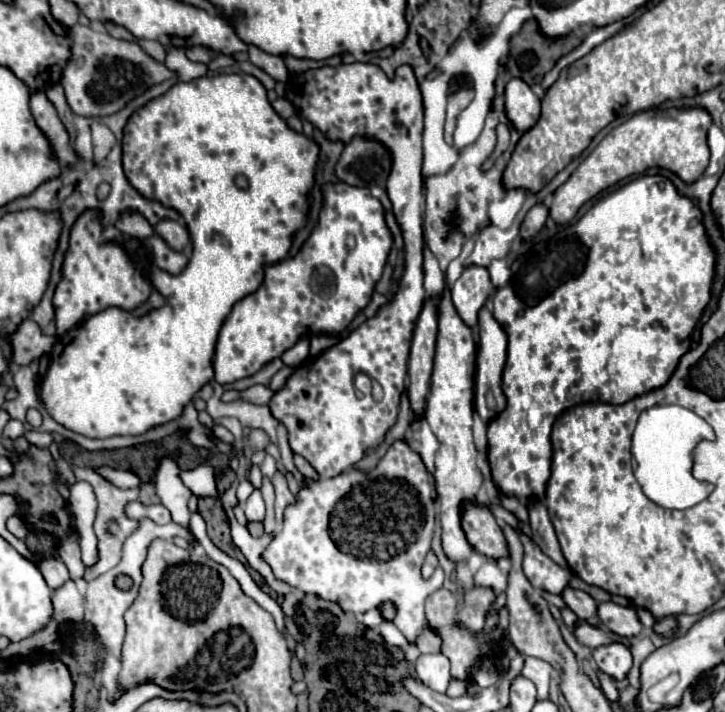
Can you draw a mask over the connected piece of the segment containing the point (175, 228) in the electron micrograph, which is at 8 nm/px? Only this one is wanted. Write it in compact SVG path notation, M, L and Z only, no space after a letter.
M162 220L156 224L156 234L176 252L182 252L188 244L188 230L176 220Z

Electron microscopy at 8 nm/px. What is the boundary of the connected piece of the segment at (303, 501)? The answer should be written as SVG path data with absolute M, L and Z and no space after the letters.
M396 440L370 472L350 468L328 480L304 478L304 484L298 486L296 502L284 510L282 530L274 534L262 558L272 568L274 578L322 600L338 602L346 614L364 614L384 600L394 602L398 606L398 616L394 620L398 630L410 644L418 646L422 654L434 654L440 652L440 638L424 622L424 600L443 586L445 574L441 568L437 568L428 580L420 574L432 544L434 520L436 502L432 476L420 454L406 440Z

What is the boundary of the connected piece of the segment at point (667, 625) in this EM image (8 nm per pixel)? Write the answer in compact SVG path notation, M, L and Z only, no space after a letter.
M668 616L668 618L658 620L658 622L654 624L654 630L656 630L658 634L662 634L662 636L670 636L670 634L676 630L676 620L674 620L674 616Z

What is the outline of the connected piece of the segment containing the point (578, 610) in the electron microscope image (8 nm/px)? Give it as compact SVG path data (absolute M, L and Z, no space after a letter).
M566 586L566 590L562 590L562 600L566 602L566 606L580 618L586 620L594 626L598 626L598 616L596 616L596 600L592 596L588 596L582 590L574 590L570 586Z

